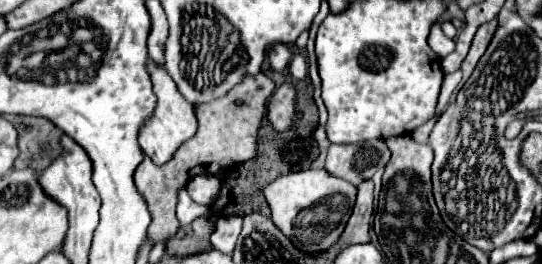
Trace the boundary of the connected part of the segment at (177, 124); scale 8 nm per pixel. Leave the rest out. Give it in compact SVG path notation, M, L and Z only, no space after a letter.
M148 62L148 70L152 76L152 84L154 84L154 94L158 96L158 106L156 112L152 116L152 120L140 130L140 146L144 150L144 154L158 166L166 164L178 150L178 146L182 146L186 140L190 140L196 134L196 114L190 102L186 102L186 98L182 98L182 94L178 92L174 80L168 76L168 72L162 66L156 66L154 62Z

